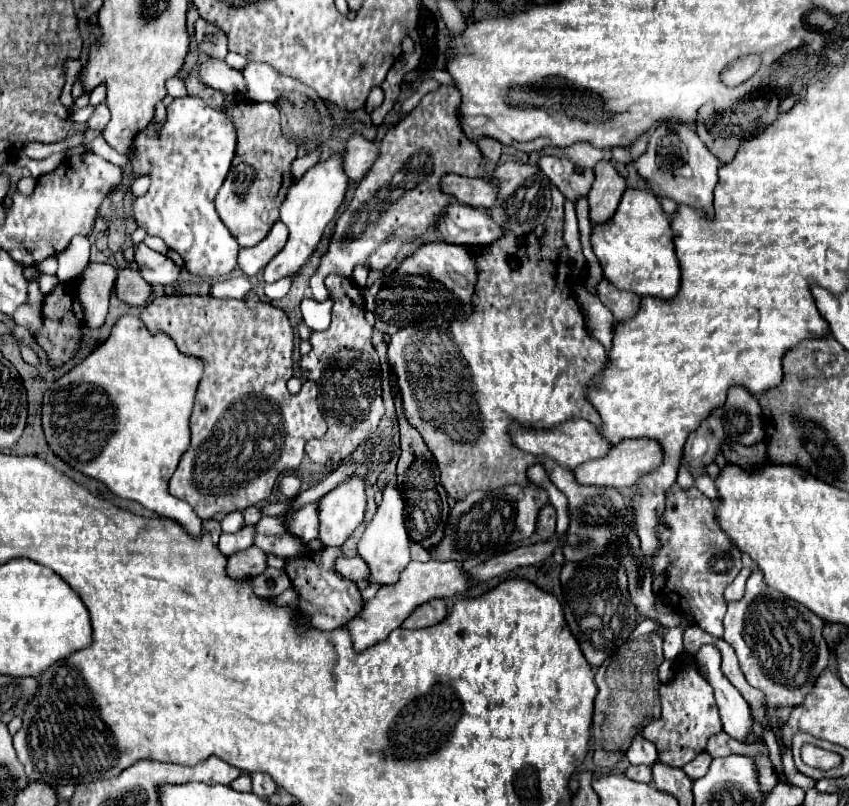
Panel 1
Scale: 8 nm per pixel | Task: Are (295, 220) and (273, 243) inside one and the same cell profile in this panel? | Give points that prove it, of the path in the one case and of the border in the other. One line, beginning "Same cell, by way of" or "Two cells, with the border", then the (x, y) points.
Two cells, with the border (261, 275), (269, 261), (287, 243), (289, 232), (287, 226), (280, 220)

